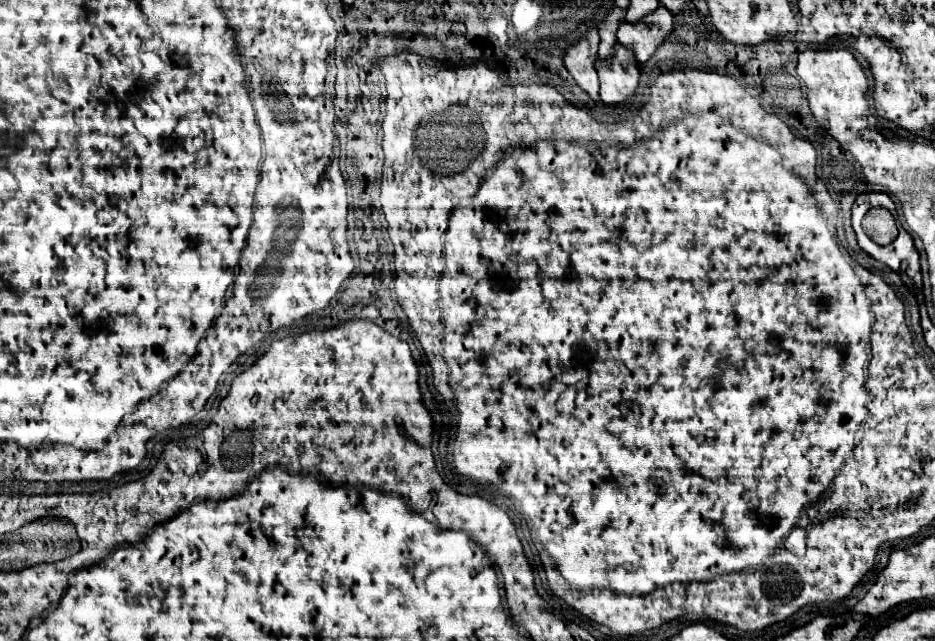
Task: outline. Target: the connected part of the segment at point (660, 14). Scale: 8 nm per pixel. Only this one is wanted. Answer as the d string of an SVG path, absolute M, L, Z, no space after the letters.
M659 6L655 12L647 14L639 24L627 24L621 22L617 30L617 40L623 46L631 46L635 50L635 56L639 62L645 62L651 58L651 54L661 46L665 38L673 32L673 16L667 12L667 8Z

